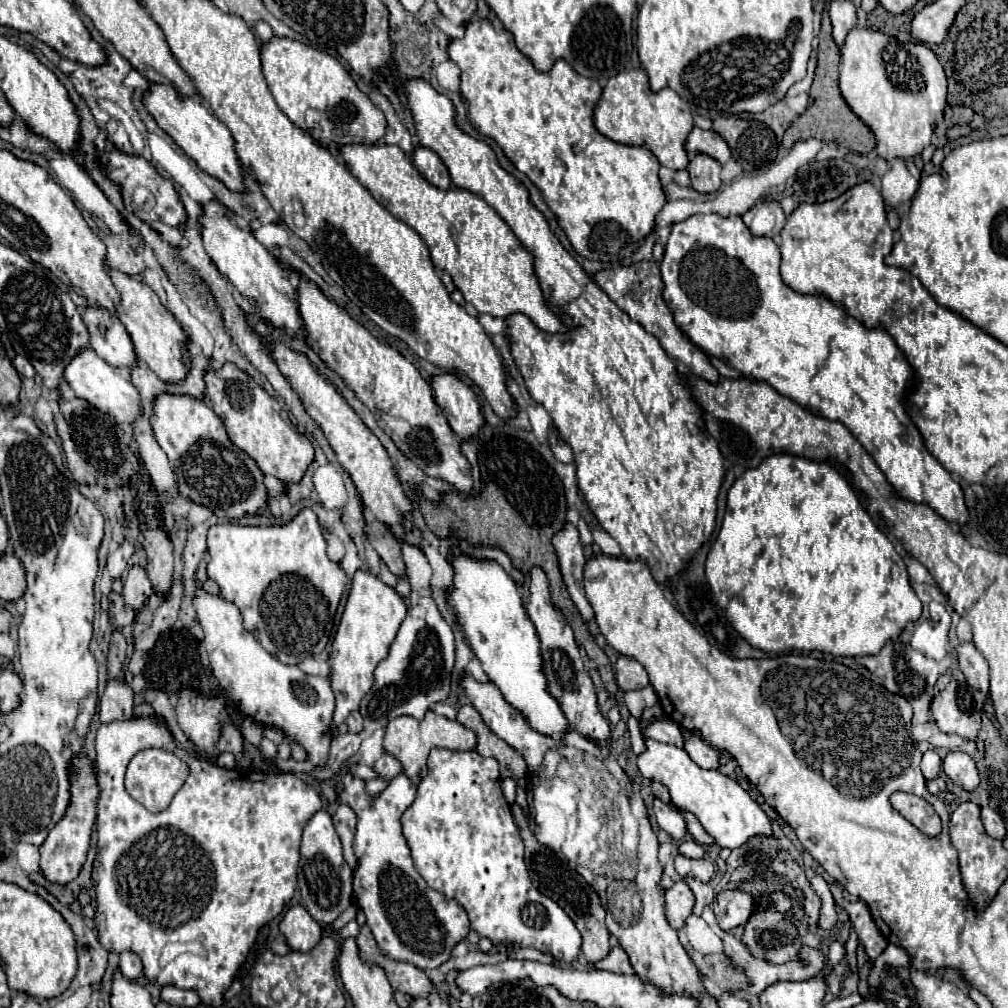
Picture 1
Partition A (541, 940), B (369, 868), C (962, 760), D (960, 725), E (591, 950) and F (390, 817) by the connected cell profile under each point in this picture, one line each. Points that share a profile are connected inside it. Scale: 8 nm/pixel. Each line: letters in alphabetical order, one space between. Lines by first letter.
A
B F
C
D
E

